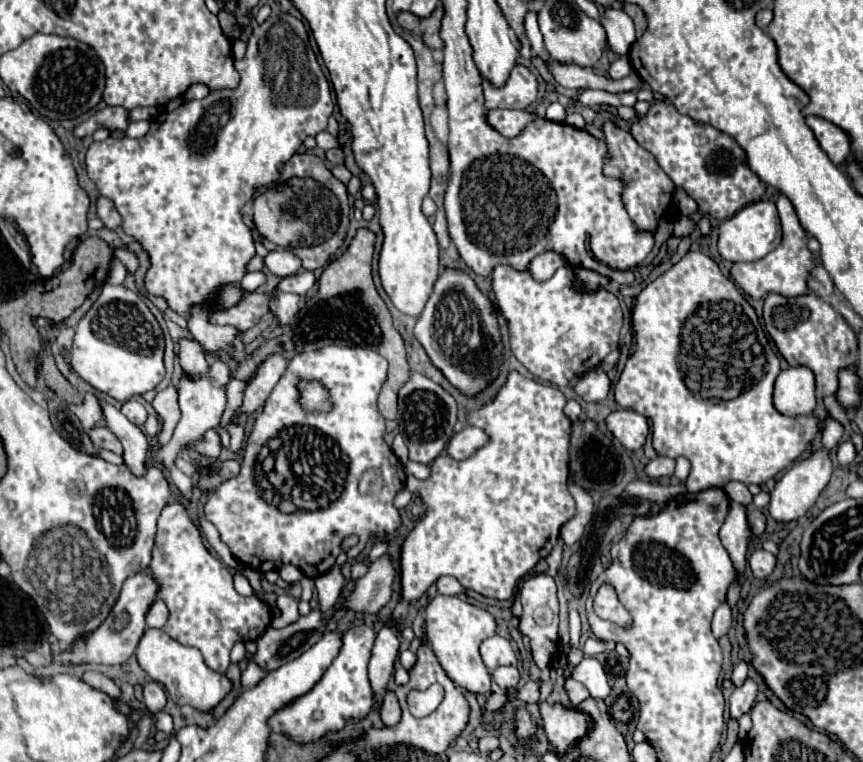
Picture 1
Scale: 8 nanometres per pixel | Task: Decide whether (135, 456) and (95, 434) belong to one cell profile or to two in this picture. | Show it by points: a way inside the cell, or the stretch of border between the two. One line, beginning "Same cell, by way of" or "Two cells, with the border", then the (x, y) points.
Two cells, with the border (104, 424), (120, 440), (123, 446), (123, 455)

